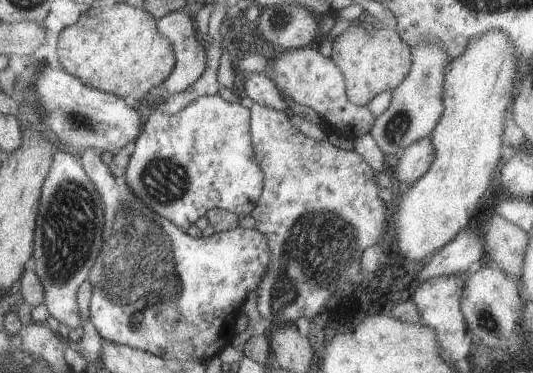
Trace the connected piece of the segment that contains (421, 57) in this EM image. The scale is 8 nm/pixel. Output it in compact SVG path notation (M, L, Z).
M430 42L416 44L411 48L411 52L412 66L408 76L396 90L392 91L389 108L376 117L369 132L384 156L397 157L413 142L429 137L442 116L444 72L451 58L440 46Z

